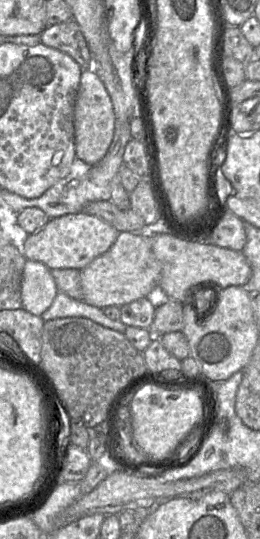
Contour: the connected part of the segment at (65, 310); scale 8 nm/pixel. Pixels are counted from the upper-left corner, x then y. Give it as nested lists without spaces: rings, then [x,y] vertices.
[[[63,292],[57,293],[56,297],[54,298],[53,303],[51,306],[41,315],[41,318],[44,321],[53,320],[57,318],[66,318],[66,317],[84,317],[88,318],[106,328],[118,331],[120,333],[125,333],[126,325],[122,321],[113,321],[109,319],[103,312],[102,308],[98,308],[96,306],[92,306],[87,304],[83,300],[76,300],[74,298],[71,298],[67,294]]]

